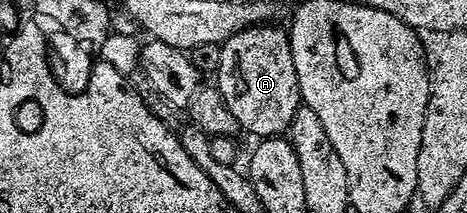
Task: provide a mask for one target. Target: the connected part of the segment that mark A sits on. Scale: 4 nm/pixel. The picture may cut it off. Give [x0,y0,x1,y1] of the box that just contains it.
[215,23,303,138]

